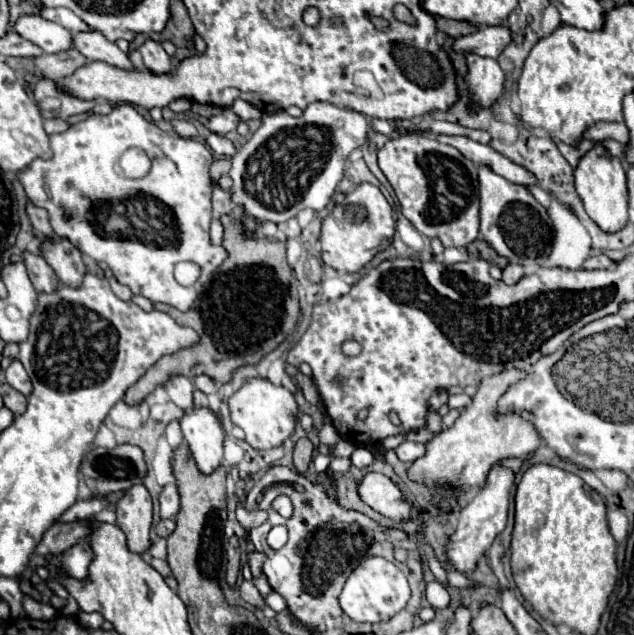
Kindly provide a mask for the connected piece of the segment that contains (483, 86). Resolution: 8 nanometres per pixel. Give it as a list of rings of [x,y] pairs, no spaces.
[[[468,52],[468,86],[474,94],[474,98],[482,106],[492,106],[494,100],[502,94],[504,88],[504,72],[494,58],[476,56],[474,52]]]

